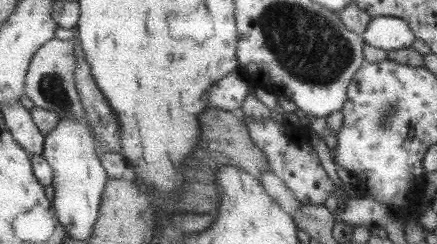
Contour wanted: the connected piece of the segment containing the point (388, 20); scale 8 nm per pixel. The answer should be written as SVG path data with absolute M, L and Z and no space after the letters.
M372 17L364 39L372 46L387 51L411 48L415 41L414 29L400 17Z

